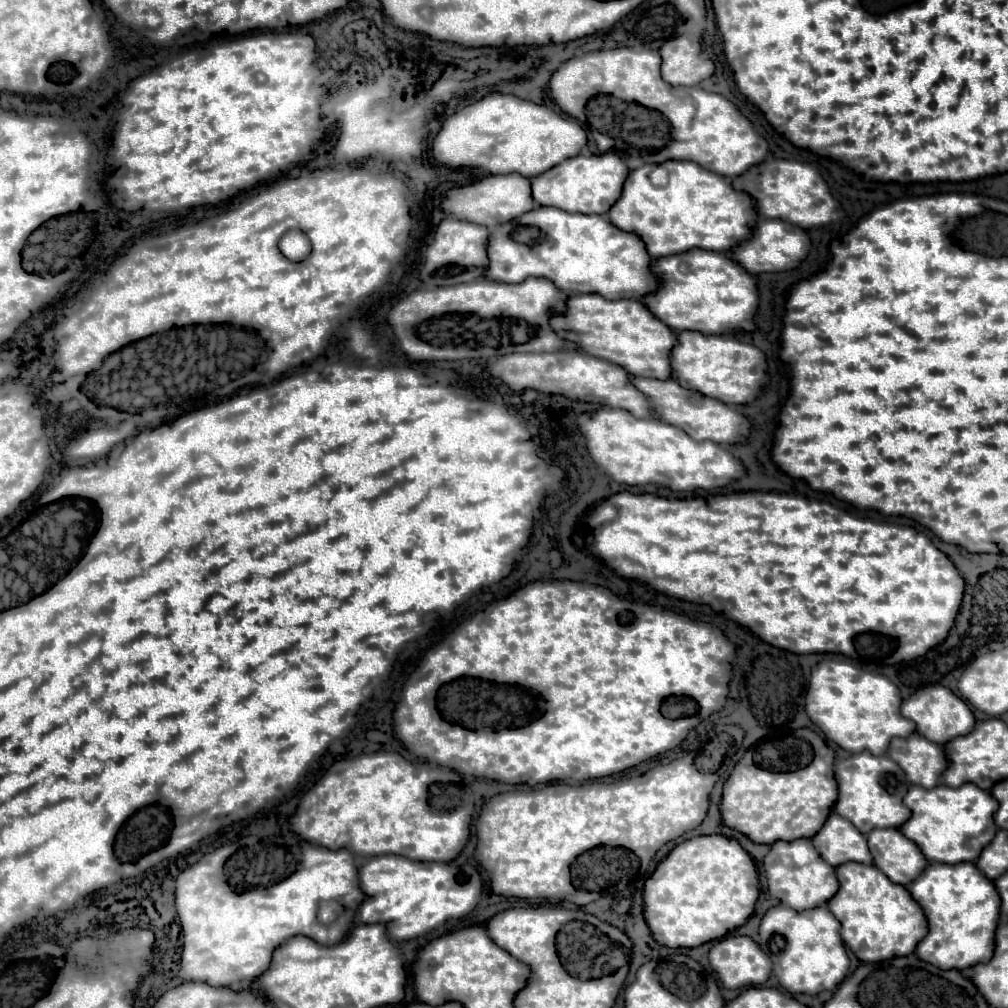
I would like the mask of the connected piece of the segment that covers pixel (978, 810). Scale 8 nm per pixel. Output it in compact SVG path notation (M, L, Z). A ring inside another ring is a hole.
M913 785L903 797L903 803L911 809L911 817L899 827L899 831L921 849L927 861L947 861L951 865L959 861L975 861L983 845L995 837L997 827L993 823L993 813L999 803L991 797L991 793L979 789L977 785L937 785L933 789Z

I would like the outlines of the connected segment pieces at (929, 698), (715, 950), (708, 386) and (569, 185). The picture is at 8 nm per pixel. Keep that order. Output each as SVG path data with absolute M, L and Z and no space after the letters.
M929 685L927 689L921 689L915 695L911 695L909 699L905 699L901 703L901 715L915 721L915 725L917 725L915 731L919 735L923 735L925 739L939 743L939 745L947 743L951 737L959 737L959 735L967 733L967 729L971 729L971 725L975 725L975 717L971 713L969 705L941 685Z
M725 937L715 943L709 951L709 965L719 975L723 987L727 989L741 989L751 985L763 985L771 975L771 959L759 949L759 945L751 937Z
M679 331L677 345L669 353L673 379L685 389L695 389L717 401L739 405L757 399L761 385L767 383L765 355L729 335L703 335L699 331Z
M583 149L577 157L569 157L549 171L531 179L533 201L537 205L559 207L569 213L599 213L605 215L619 199L623 177L627 177L627 165L614 151L590 154Z

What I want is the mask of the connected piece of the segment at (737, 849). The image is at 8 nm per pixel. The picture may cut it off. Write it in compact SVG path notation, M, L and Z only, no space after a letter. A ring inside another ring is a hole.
M701 835L679 843L643 887L643 915L653 939L665 947L699 947L743 925L759 897L753 859L735 839Z

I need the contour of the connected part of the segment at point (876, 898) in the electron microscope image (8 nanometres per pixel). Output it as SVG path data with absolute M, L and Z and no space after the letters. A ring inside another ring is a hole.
M863 863L839 865L837 879L839 891L827 901L827 909L839 919L843 943L859 961L887 961L915 951L919 937L927 933L927 925L923 925L923 913L919 913L919 905L911 901L911 895L903 885L889 881L875 865Z

